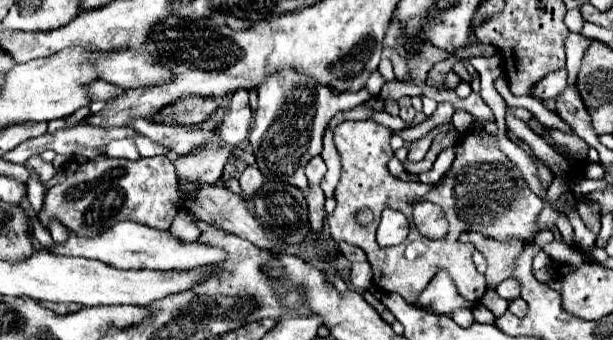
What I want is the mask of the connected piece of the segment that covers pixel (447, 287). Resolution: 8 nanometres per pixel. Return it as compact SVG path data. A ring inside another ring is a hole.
M440 271L436 277L434 277L434 283L430 283L420 295L418 295L418 301L416 305L424 307L424 309L432 309L434 313L450 313L458 307L466 307L466 309L472 309L474 305L466 303L458 291L454 289L454 283L452 279Z

